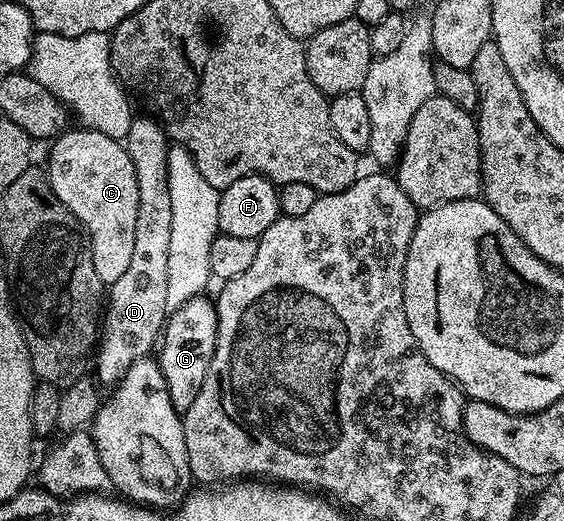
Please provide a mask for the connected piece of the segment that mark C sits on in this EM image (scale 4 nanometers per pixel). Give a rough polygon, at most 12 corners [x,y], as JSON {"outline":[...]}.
{"outline":[[79,126],[50,141],[56,198],[109,286],[133,258],[137,174],[126,147]]}

